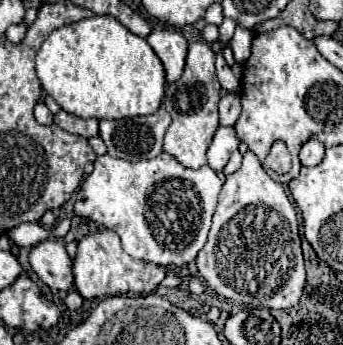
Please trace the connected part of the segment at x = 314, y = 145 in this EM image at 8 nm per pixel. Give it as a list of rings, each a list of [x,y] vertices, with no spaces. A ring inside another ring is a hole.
[[[309,139],[303,147],[301,147],[301,153],[299,153],[299,159],[303,165],[307,167],[313,167],[313,165],[319,165],[323,161],[323,155],[325,155],[325,147],[319,139]]]

